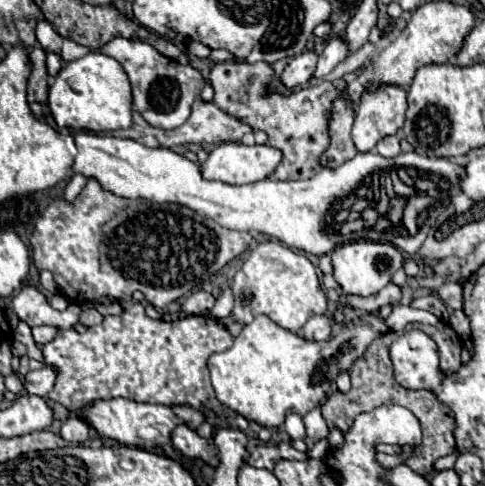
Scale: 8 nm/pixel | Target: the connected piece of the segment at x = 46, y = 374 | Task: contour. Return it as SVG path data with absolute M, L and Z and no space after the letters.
M42 367L40 371L28 371L24 379L26 379L24 387L26 387L28 393L38 395L38 397L46 397L54 387L56 373L52 369L48 369L48 367Z

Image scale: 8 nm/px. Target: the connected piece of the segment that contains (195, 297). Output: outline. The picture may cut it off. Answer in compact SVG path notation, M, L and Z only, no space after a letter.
M196 291L182 303L180 309L190 313L190 315L198 315L198 313L212 309L212 307L214 307L214 295L206 293L206 291Z

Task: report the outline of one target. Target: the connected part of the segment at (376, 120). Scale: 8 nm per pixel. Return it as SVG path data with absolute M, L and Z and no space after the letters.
M366 85L360 95L360 103L356 105L356 119L352 127L352 139L358 151L372 151L374 145L386 135L396 135L396 131L404 125L406 113L406 91L400 85Z

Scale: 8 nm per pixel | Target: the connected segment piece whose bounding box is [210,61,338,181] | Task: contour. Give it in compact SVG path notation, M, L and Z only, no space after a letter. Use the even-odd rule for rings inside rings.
M216 63L210 71L210 83L214 87L214 103L228 115L244 121L252 129L262 129L270 145L284 153L280 167L274 173L278 181L310 179L320 173L320 157L330 145L328 125L332 103L338 93L330 81L318 81L314 85L290 91L288 95L272 91L274 69L270 63ZM248 95L248 105L246 105Z

